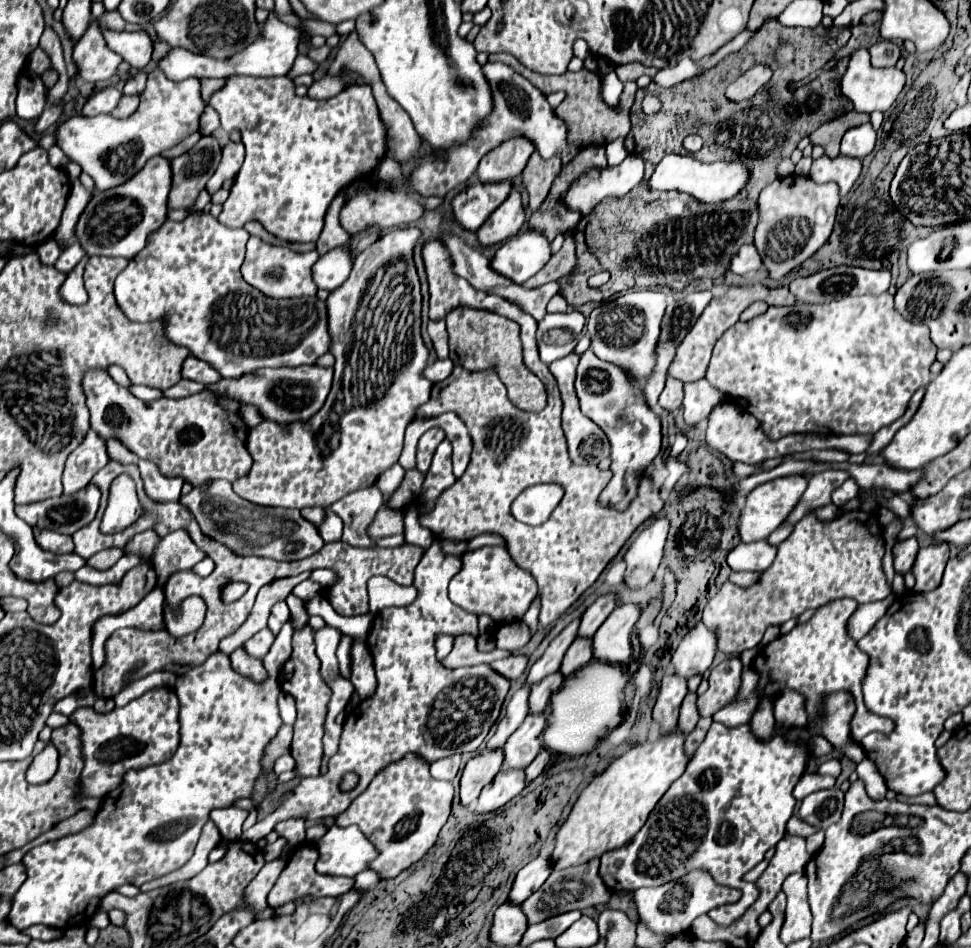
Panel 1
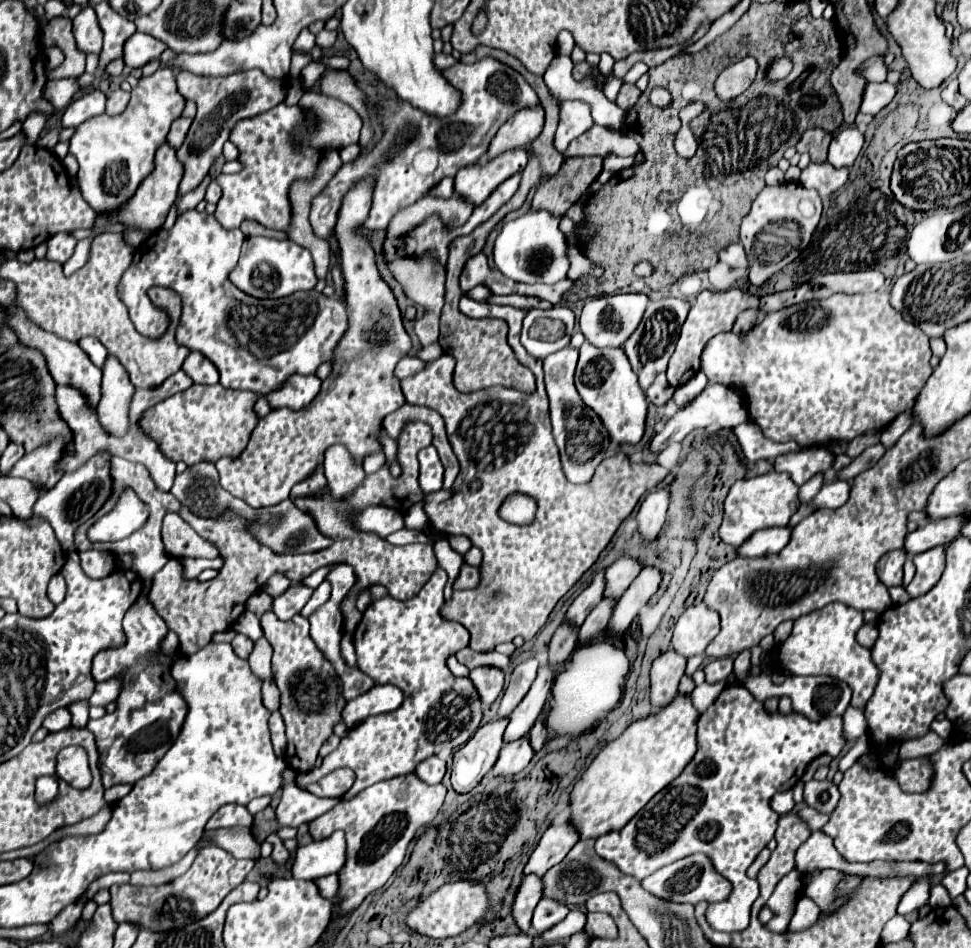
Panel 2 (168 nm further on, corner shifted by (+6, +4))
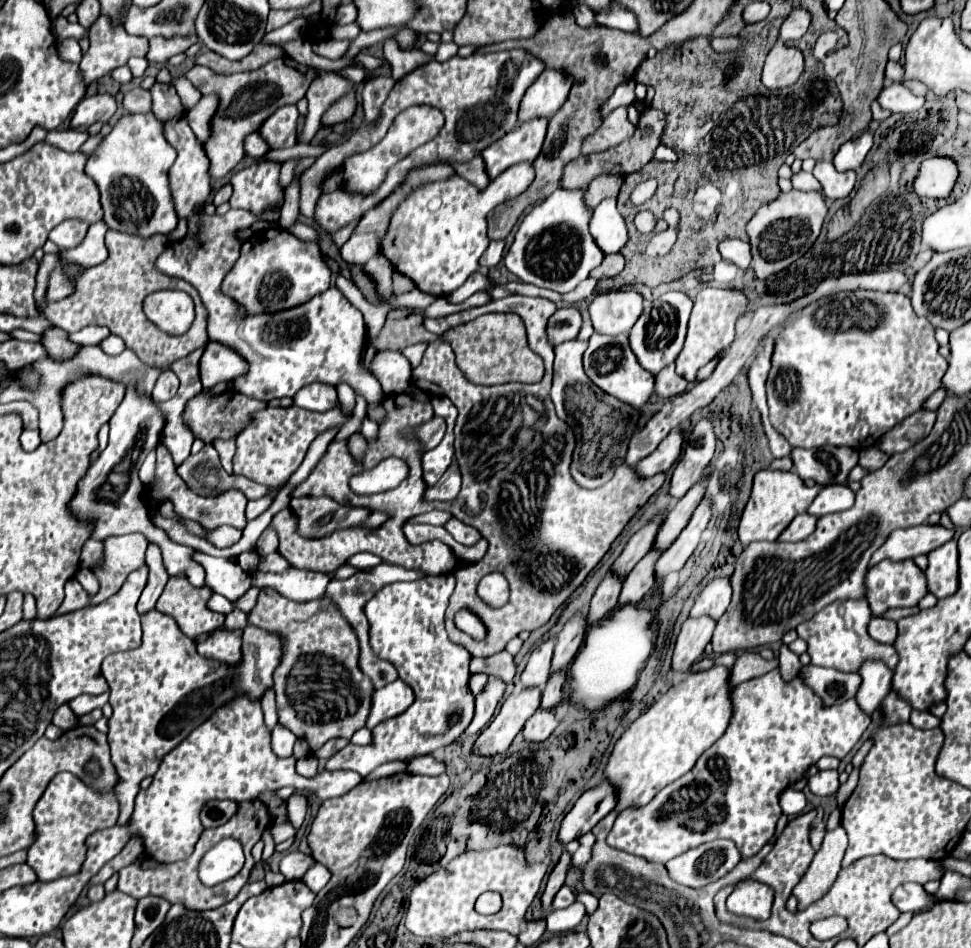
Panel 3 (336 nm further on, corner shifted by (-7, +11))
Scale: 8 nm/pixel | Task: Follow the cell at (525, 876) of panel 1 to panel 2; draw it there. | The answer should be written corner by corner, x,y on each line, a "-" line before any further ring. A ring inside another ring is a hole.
565,822
563,826
549,826
549,830
541,836
535,852
527,860
523,874
537,874
543,876
551,866
559,864
567,852
577,844
579,834
577,830

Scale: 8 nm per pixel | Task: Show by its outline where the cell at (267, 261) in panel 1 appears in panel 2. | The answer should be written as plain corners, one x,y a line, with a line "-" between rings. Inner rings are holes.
247,238
243,242
239,264
229,274
229,280
255,298
281,298
297,290
313,290
317,284
309,250
291,240
281,242
275,238

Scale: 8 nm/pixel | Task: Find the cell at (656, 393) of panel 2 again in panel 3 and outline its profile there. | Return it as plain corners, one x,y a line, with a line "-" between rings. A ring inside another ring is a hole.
666,365
660,373
654,375
656,379
656,393
660,397
674,397
674,395
680,395
686,387
688,387
688,381
684,381
682,377
676,375
674,371
674,365

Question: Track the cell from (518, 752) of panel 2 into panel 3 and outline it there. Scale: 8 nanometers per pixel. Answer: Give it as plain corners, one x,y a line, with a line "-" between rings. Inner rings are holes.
560,705
552,707
552,709
538,709
524,725
522,735
526,741
544,741
548,739
548,735
558,727
558,719
556,719
556,709

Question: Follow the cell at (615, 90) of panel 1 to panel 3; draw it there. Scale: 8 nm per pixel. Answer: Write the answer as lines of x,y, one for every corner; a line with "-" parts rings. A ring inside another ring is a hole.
660,144
656,148
653,159
659,162
677,161
678,156
677,153
671,148

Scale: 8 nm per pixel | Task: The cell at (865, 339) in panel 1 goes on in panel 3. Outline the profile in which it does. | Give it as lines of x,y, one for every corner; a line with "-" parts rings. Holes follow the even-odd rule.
844,291
838,293
836,297
824,297
816,305
808,305
806,309
800,311
798,319
786,327
778,339
776,339
776,349
772,355
772,369
766,381
766,391
768,391
768,407
770,407
770,421
772,427
788,439
792,447
852,447
852,449
866,449
872,447
888,429
904,421
904,417
912,415
914,411
922,409
924,401
942,385
942,377
946,373
946,359
938,353
938,343
934,339
934,327
928,323
928,319
918,317
912,311
910,299
902,293
882,293
882,291

